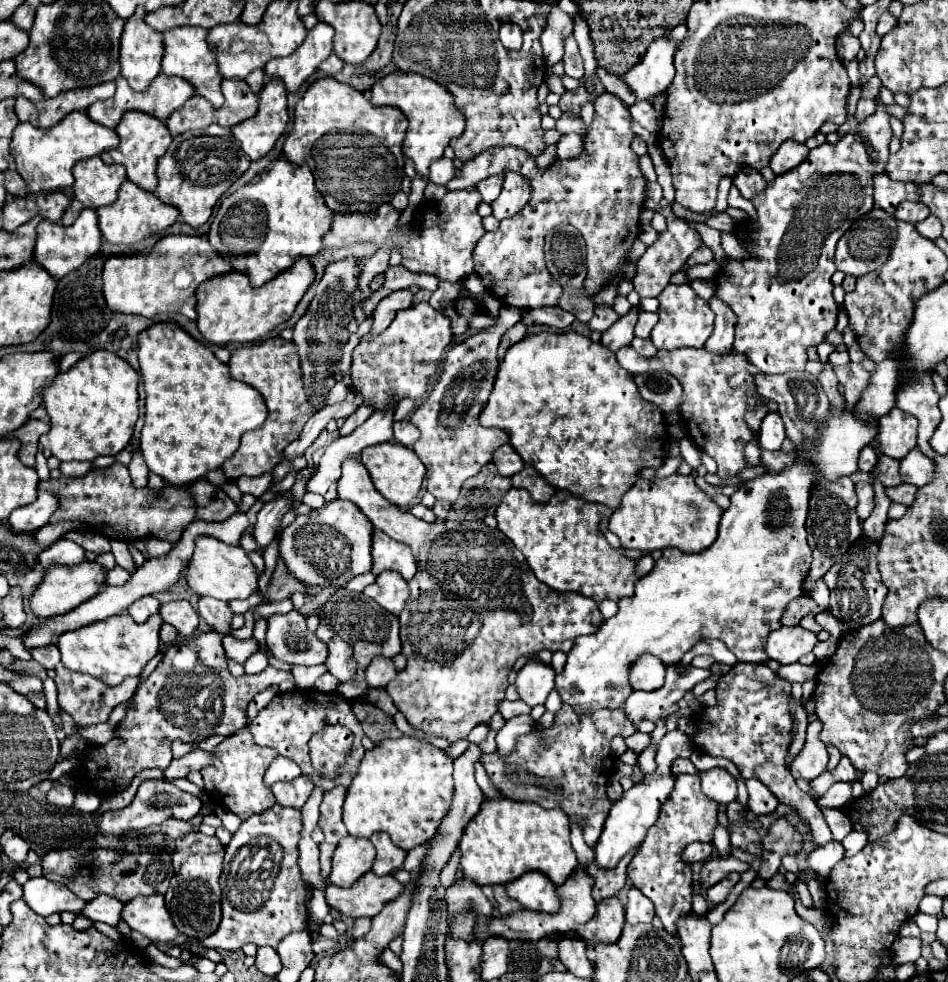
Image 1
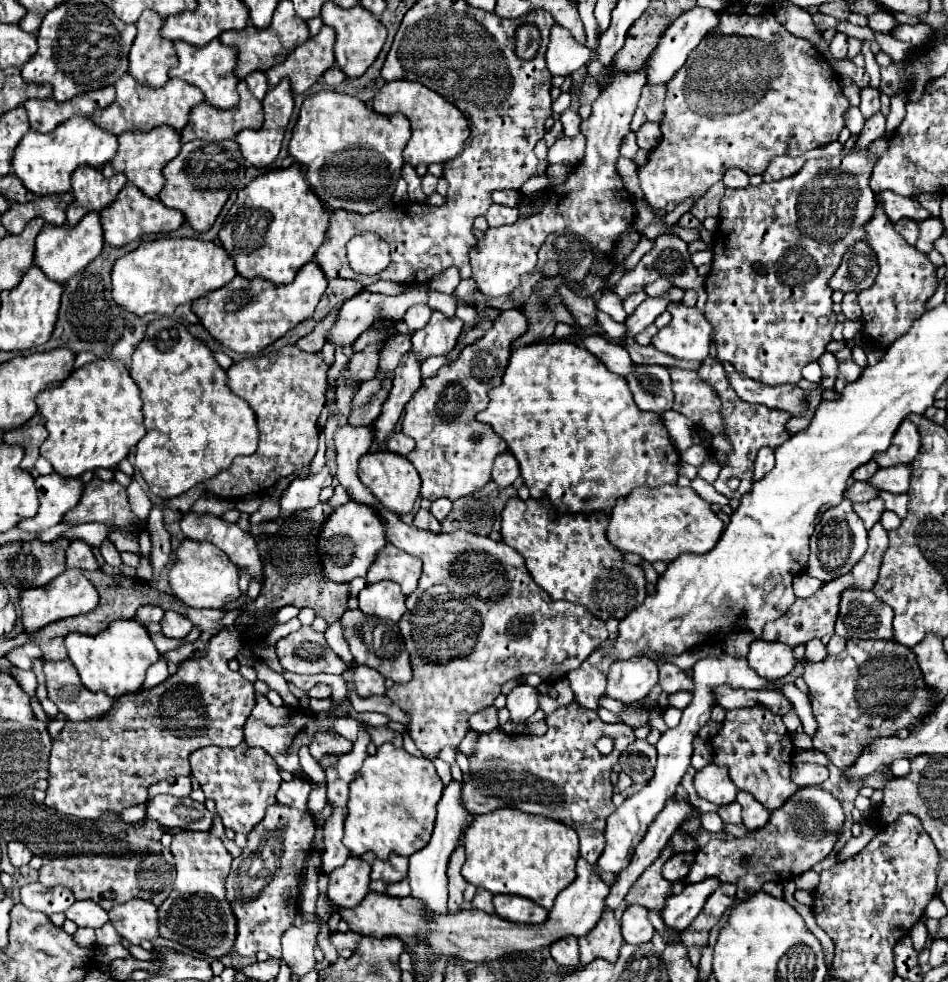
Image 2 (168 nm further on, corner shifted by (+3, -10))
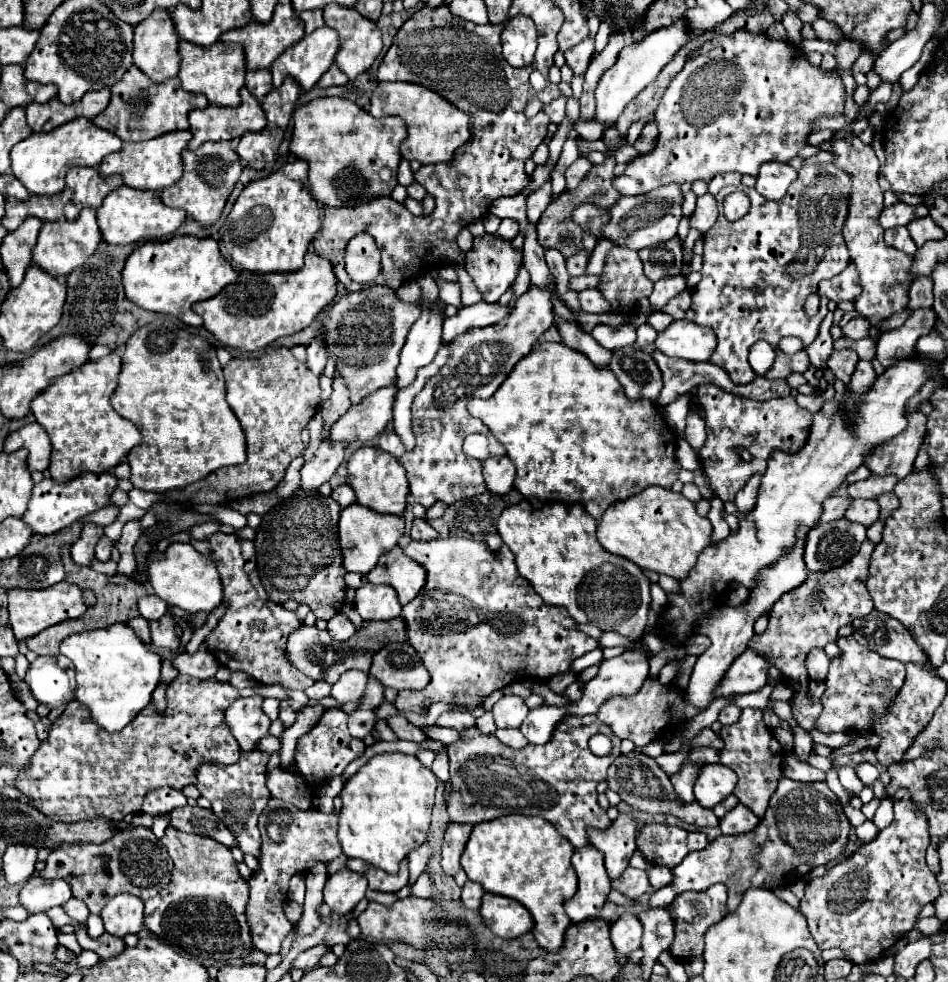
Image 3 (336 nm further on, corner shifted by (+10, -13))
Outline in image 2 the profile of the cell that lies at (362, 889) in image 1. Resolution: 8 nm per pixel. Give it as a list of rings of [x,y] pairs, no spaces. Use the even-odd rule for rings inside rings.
[[[577,860],[577,878],[575,882],[565,888],[555,900],[553,910],[549,912],[549,918],[539,926],[525,926],[501,920],[495,914],[485,914],[477,910],[461,910],[461,912],[447,912],[437,914],[425,908],[425,904],[419,898],[393,898],[387,894],[375,894],[369,892],[363,902],[355,908],[341,908],[341,918],[351,926],[353,932],[361,936],[373,936],[373,938],[389,938],[395,936],[403,940],[405,944],[427,944],[433,952],[443,956],[455,956],[469,962],[489,962],[499,958],[505,952],[513,950],[539,950],[545,946],[551,946],[555,940],[563,936],[585,936],[601,918],[601,912],[605,908],[605,898],[609,894],[609,886],[601,880],[601,876],[595,872],[595,866],[591,866],[587,860]]]

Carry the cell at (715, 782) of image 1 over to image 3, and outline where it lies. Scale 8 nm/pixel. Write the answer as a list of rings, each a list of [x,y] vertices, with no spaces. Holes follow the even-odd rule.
[[[720,763],[704,765],[694,783],[694,797],[702,807],[712,809],[722,803],[736,787],[736,773]]]

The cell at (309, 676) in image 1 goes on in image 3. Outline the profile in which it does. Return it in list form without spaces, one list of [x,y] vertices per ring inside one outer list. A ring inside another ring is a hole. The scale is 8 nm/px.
[[[218,531],[204,541],[190,539],[190,545],[196,551],[208,555],[216,563],[224,585],[224,599],[230,601],[226,615],[220,619],[216,629],[206,637],[208,651],[228,669],[244,671],[258,683],[282,685],[284,689],[300,691],[310,687],[314,679],[306,677],[300,671],[294,671],[294,667],[284,657],[288,635],[302,623],[298,621],[296,613],[286,611],[282,605],[270,603],[256,571],[254,543],[248,539],[240,539],[236,533],[226,535]]]

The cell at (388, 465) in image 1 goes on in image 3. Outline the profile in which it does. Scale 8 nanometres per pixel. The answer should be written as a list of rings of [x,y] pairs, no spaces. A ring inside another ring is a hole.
[[[360,447],[348,461],[348,485],[354,489],[358,503],[378,513],[402,515],[408,499],[408,479],[404,467],[392,455],[386,455],[378,447]]]

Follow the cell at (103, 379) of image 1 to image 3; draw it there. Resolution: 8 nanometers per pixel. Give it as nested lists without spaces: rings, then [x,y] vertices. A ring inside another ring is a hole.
[[[112,351],[98,361],[88,361],[76,371],[62,375],[32,401],[36,423],[40,423],[50,435],[52,459],[48,471],[54,481],[74,479],[84,471],[112,471],[124,461],[128,451],[132,451],[142,441],[138,429],[130,421],[122,419],[110,405],[118,385],[118,373],[120,353]]]

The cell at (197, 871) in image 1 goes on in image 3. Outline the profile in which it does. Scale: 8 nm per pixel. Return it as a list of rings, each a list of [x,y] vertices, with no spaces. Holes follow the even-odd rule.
[[[172,827],[166,829],[160,841],[174,861],[174,871],[166,891],[144,903],[144,925],[184,957],[198,957],[202,961],[246,957],[254,949],[244,917],[248,887],[236,869],[230,849],[210,837],[182,833]]]

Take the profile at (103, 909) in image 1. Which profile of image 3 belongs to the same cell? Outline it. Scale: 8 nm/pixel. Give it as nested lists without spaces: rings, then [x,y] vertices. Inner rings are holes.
[[[70,899],[70,901],[66,901],[64,905],[62,905],[62,909],[74,919],[74,923],[78,923],[78,925],[82,925],[82,923],[86,923],[88,921],[88,917],[90,917],[90,911],[88,911],[88,907],[86,907],[86,903],[82,903],[80,899]]]

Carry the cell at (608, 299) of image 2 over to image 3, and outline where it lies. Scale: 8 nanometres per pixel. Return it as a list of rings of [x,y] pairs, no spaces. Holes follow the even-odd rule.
[[[584,289],[580,291],[580,305],[586,313],[608,313],[610,305],[602,297],[598,289]]]

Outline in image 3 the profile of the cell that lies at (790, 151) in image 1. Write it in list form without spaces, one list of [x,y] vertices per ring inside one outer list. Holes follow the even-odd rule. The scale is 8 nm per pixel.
[[[762,163],[758,181],[756,181],[756,189],[766,199],[778,201],[786,195],[788,187],[796,179],[796,175],[798,175],[796,169],[790,167],[788,163]]]

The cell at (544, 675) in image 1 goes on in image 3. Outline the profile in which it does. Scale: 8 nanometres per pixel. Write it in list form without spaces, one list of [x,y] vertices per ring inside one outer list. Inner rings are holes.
[[[504,695],[492,709],[494,715],[494,723],[500,729],[508,729],[508,727],[520,727],[522,721],[528,715],[528,707],[524,703],[524,699],[516,697],[516,695]]]

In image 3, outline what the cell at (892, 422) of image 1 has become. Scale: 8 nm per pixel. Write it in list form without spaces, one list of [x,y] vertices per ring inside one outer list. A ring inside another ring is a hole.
[[[908,413],[908,427],[902,435],[882,443],[870,455],[866,455],[866,467],[876,475],[896,475],[898,479],[906,477],[912,471],[916,453],[926,435],[926,415],[924,413]]]

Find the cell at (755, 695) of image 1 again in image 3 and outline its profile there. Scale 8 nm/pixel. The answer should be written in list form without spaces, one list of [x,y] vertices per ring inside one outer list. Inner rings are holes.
[[[742,709],[740,719],[736,723],[724,725],[720,729],[720,739],[724,741],[724,747],[720,749],[720,763],[730,767],[738,775],[738,785],[734,789],[734,795],[740,799],[742,805],[752,809],[754,815],[762,819],[768,801],[776,791],[778,779],[782,777],[782,761],[786,757],[784,747],[766,727],[760,709]]]

